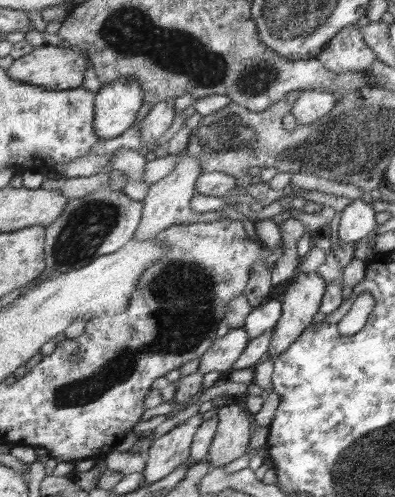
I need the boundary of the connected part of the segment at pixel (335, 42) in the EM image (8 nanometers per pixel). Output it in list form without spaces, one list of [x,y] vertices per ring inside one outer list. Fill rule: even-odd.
[[[354,24],[333,36],[325,44],[324,51],[318,53],[317,60],[335,74],[341,74],[370,69],[371,64],[377,60],[377,55],[364,41],[359,25]]]

